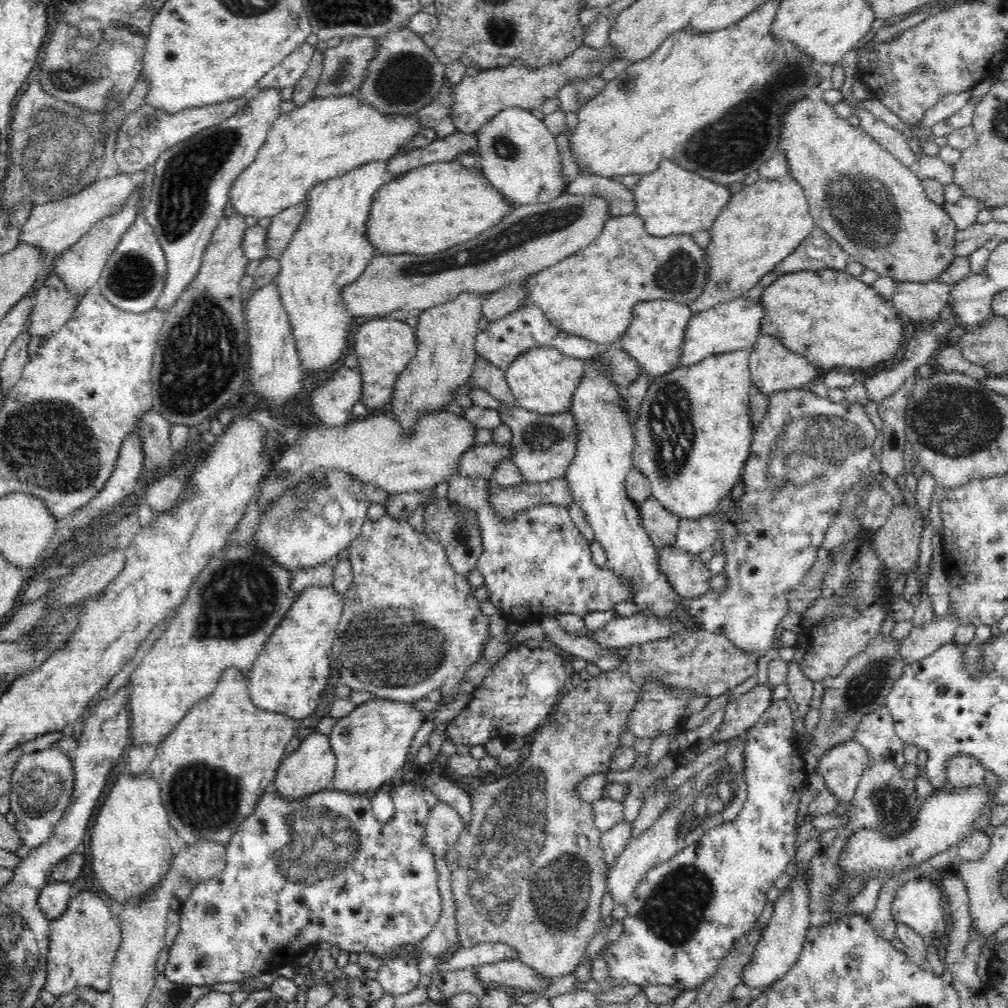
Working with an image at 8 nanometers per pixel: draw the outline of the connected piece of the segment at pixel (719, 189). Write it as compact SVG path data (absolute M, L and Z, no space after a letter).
M670 159L660 161L654 172L643 174L633 190L635 214L644 219L645 231L654 237L692 235L698 231L710 230L731 196L728 185L684 170L684 167L678 166Z

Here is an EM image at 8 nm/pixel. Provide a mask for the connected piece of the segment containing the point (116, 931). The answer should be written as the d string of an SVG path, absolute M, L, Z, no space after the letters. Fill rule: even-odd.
M80 891L70 897L66 910L49 924L48 978L46 990L57 998L73 993L80 986L106 992L111 990L112 962L122 937L118 923L102 898L90 891Z

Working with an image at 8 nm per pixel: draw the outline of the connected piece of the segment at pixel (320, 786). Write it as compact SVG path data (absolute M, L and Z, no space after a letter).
M315 730L299 744L298 748L285 757L275 776L276 791L288 801L330 788L337 766L336 754L330 745L329 736Z

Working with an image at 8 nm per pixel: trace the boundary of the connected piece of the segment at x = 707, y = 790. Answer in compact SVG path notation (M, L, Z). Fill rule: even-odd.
M745 741L729 749L723 757L712 762L699 772L694 779L694 786L689 795L681 799L644 831L638 838L632 838L622 854L616 858L614 866L607 874L607 892L612 895L614 904L626 906L636 885L648 870L661 862L668 862L678 851L698 844L700 837L711 828L733 821L746 802L748 791L744 776Z

